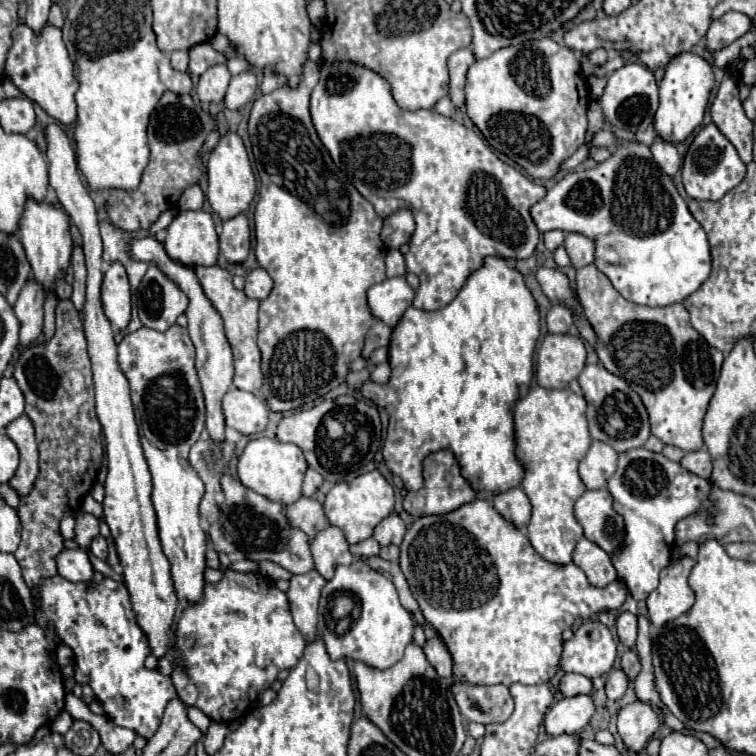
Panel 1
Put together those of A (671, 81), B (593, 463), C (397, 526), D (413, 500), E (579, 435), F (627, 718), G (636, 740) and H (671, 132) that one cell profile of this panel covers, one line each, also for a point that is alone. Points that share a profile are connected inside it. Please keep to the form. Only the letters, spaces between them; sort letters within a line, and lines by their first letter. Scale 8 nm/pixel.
A H
B
C
D
E
F G

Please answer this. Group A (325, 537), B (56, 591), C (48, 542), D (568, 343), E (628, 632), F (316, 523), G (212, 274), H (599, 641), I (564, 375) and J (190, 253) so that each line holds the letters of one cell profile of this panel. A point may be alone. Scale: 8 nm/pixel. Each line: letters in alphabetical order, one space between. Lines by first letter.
A
B
C
D I
E
F
G
H
J

